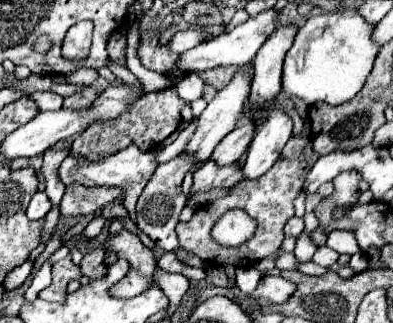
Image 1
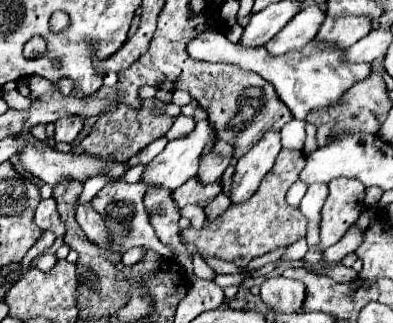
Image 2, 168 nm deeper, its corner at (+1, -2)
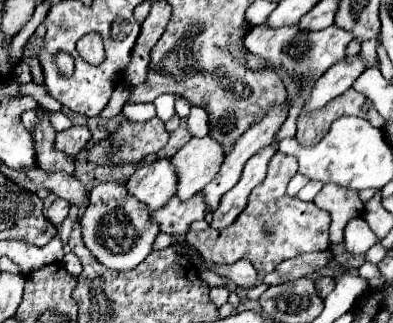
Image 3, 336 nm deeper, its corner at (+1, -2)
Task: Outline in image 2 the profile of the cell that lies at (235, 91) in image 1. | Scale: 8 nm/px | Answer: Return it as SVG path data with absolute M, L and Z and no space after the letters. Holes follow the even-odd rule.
M208 120L198 122L192 134L178 140L170 140L162 150L162 154L158 154L144 168L144 174L140 180L148 186L176 190L186 180L194 178L204 146L214 140L216 138Z

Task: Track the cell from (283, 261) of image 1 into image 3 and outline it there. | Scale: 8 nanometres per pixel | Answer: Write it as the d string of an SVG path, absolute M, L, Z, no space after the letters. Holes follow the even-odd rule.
M276 152L268 166L268 176L260 182L250 198L244 212L224 230L206 228L202 232L190 230L186 234L186 242L192 244L202 258L214 264L234 264L242 258L250 260L256 270L270 272L280 262L288 258L296 258L306 252L322 252L330 246L328 242L328 226L330 214L320 210L316 204L306 204L300 198L286 196L286 186L290 178L298 172L298 162L294 156L286 156Z

